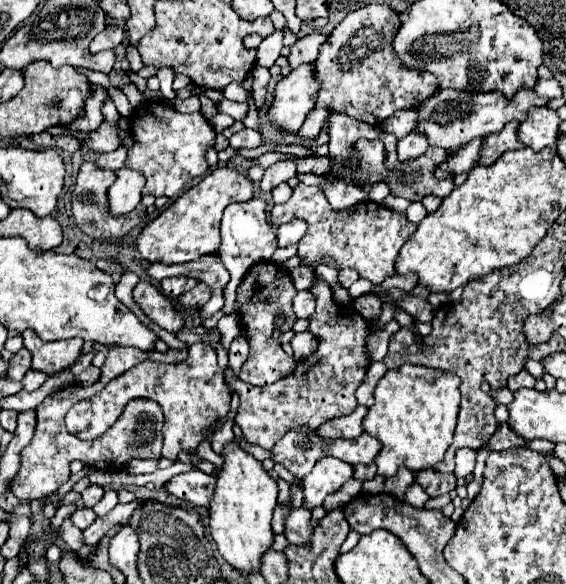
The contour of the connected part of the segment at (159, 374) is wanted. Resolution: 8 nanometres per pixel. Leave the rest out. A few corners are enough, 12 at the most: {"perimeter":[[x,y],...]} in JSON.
{"perimeter":[[215,350],[173,366],[145,360],[67,412],[95,440],[131,398],[165,414],[161,454],[195,450],[231,396]]}

